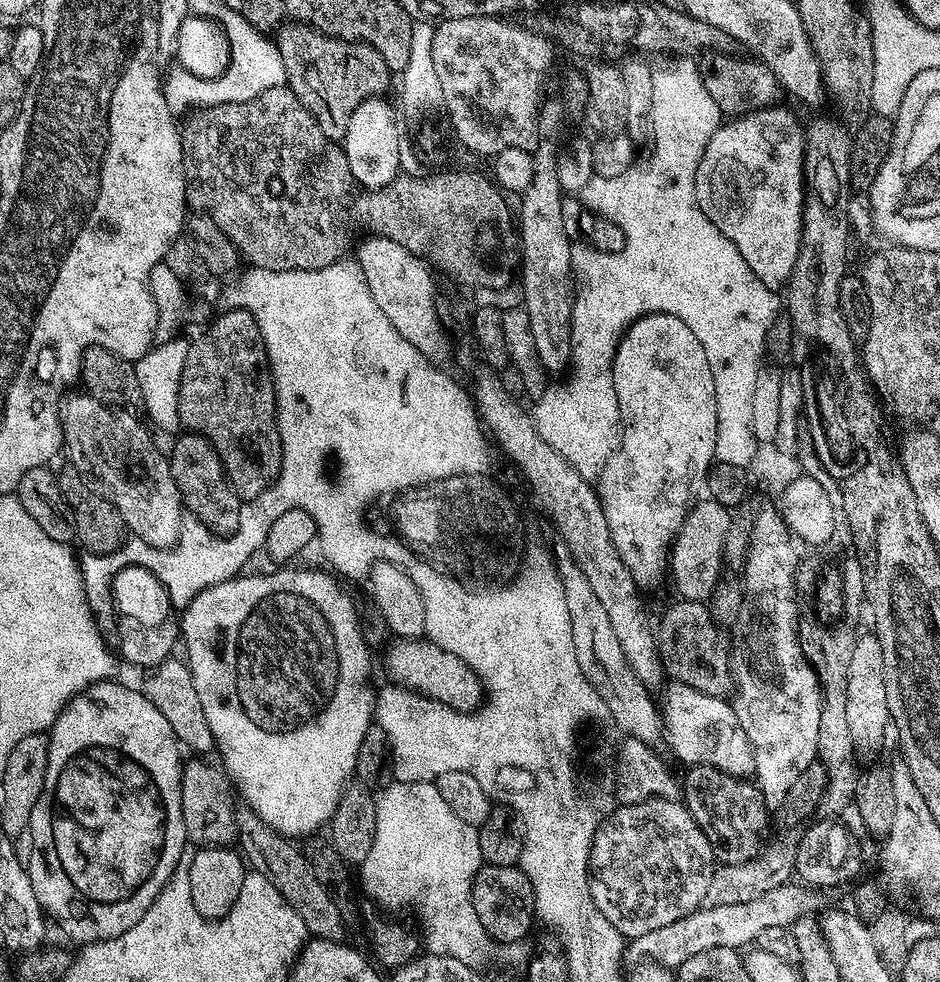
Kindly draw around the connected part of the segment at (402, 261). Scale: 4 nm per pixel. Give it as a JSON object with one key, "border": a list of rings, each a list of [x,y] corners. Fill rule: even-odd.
{"border":[[[381,236],[367,237],[359,243],[356,260],[366,274],[367,284],[382,312],[406,340],[416,344],[416,330],[424,330],[424,322],[436,322],[439,287],[431,265],[404,246]]]}

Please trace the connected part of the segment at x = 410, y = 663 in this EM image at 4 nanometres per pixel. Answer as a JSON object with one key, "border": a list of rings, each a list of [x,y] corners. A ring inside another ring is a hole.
{"border":[[[400,638],[395,642],[397,644],[390,645],[384,656],[384,664],[388,667],[387,679],[393,685],[419,692],[421,696],[449,704],[460,711],[471,711],[479,705],[482,696],[480,682],[462,658],[450,654],[450,650],[442,650],[442,646],[427,638]]]}

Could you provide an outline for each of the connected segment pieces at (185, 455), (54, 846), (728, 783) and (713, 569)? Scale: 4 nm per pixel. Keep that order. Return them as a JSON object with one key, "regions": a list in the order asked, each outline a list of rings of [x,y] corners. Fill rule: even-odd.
{"regions":[[[[185,431],[183,435],[177,438],[176,445],[170,451],[170,463],[185,509],[205,524],[212,534],[223,537],[234,535],[240,525],[242,501],[225,480],[224,468],[220,465],[214,446],[197,432]]],[[[115,679],[98,680],[89,684],[83,691],[77,692],[64,709],[60,711],[60,717],[53,722],[47,733],[48,741],[48,765],[46,766],[45,784],[42,786],[41,796],[29,815],[26,825],[27,835],[32,835],[32,853],[26,856],[28,877],[34,886],[34,894],[38,898],[41,908],[49,917],[60,920],[64,932],[73,936],[79,942],[91,942],[93,940],[109,940],[122,935],[158,898],[158,894],[166,886],[170,874],[178,866],[178,862],[185,855],[184,844],[189,843],[186,822],[182,816],[182,790],[180,779],[184,774],[182,759],[182,745],[177,740],[172,724],[166,720],[162,710],[150,702],[150,698],[144,695],[139,687],[127,688],[124,684],[115,684]]],[[[693,765],[687,769],[688,774],[682,786],[684,788],[683,803],[699,828],[706,833],[709,841],[713,838],[728,842],[731,848],[722,858],[739,861],[751,857],[756,851],[756,832],[762,827],[762,813],[768,810],[768,805],[759,787],[751,781],[732,776],[715,767]]],[[[711,498],[697,499],[689,507],[688,513],[684,515],[682,526],[676,532],[676,538],[672,541],[670,549],[670,580],[676,583],[676,596],[685,600],[699,600],[707,602],[712,597],[714,586],[720,581],[724,567],[724,543],[726,542],[726,530],[730,530],[730,522],[733,513],[729,509]]]]}

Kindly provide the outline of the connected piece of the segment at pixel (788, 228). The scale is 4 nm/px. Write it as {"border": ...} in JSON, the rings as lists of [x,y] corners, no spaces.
{"border":[[[760,109],[722,123],[706,142],[696,174],[701,209],[741,250],[757,277],[775,290],[792,279],[800,249],[805,138],[795,114],[778,109]]]}

